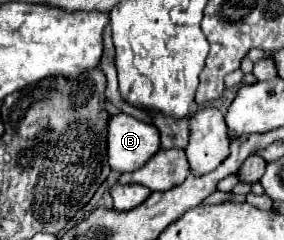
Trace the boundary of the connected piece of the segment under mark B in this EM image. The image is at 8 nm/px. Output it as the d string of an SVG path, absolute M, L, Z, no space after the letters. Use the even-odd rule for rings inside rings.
M128 114L108 122L108 162L116 172L134 172L160 150L160 132L154 124Z

